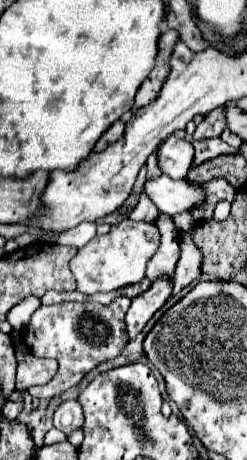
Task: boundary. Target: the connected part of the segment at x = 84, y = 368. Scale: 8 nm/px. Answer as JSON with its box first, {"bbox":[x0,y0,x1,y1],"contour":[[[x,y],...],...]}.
{"bbox":[22,297,130,397],"contour":[[[118,297],[108,307],[102,307],[98,303],[60,303],[48,307],[42,305],[32,315],[28,327],[22,331],[22,337],[34,357],[56,359],[58,373],[50,383],[40,387],[30,387],[28,393],[32,397],[60,395],[66,389],[76,387],[82,381],[82,377],[102,361],[118,357],[128,343],[128,331],[124,323],[128,307],[130,307],[128,297]]]}

